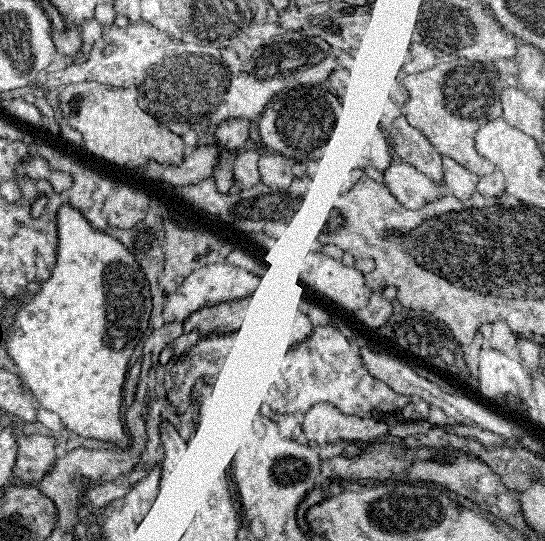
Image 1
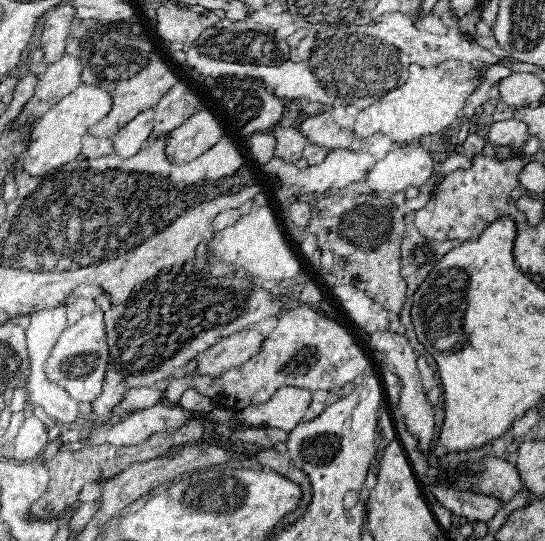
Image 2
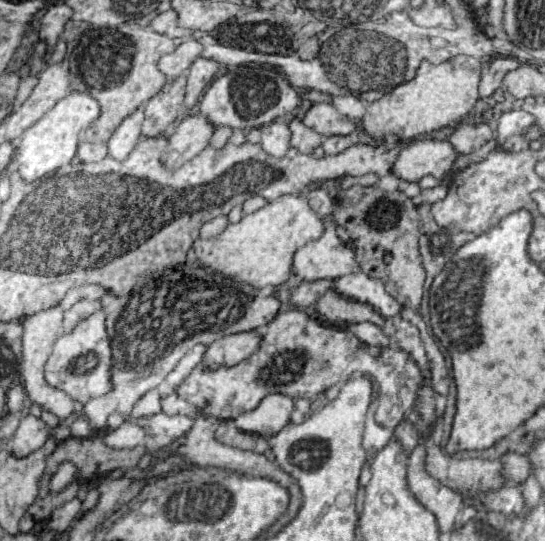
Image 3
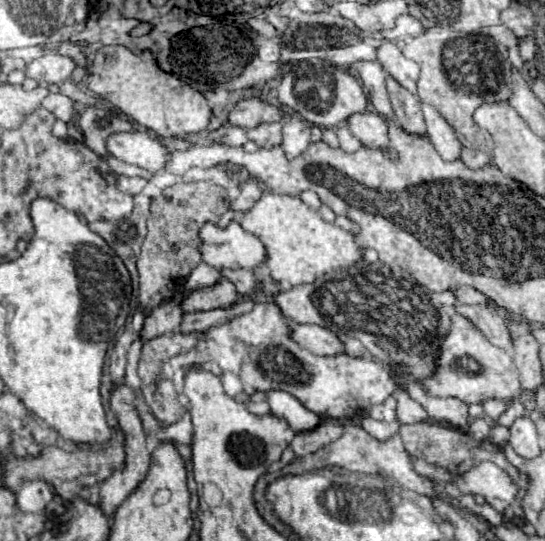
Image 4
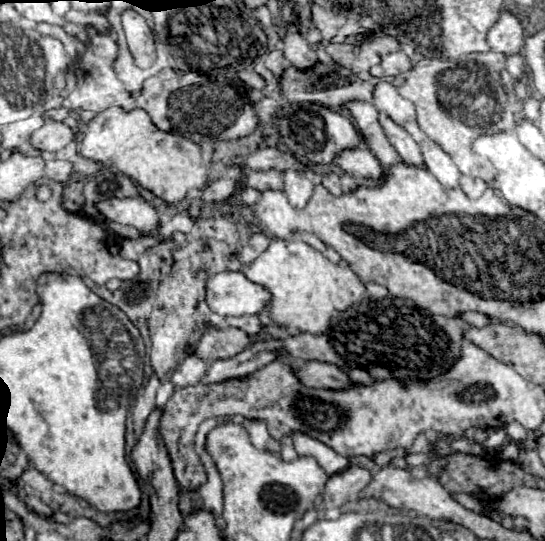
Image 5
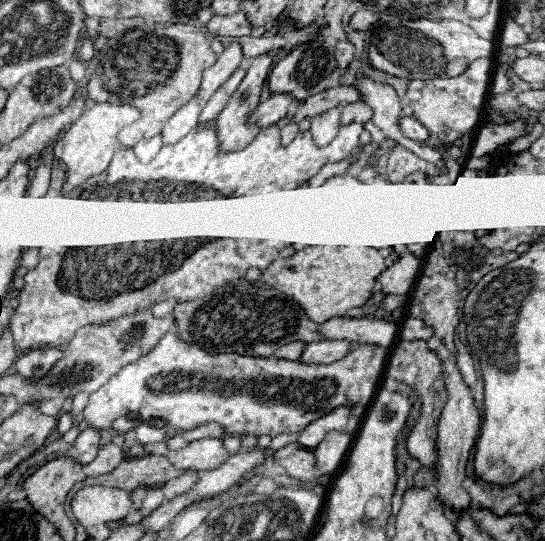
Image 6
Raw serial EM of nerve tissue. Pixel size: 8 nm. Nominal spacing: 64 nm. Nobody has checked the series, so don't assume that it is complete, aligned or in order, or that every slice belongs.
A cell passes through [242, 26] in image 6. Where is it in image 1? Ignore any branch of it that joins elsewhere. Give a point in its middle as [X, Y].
[424, 59]

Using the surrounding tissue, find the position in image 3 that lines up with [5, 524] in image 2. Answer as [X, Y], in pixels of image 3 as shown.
[0, 527]

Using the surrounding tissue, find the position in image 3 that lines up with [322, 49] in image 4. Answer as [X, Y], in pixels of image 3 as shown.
[251, 50]

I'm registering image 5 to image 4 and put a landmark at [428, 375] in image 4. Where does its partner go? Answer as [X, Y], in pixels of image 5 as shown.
[451, 407]

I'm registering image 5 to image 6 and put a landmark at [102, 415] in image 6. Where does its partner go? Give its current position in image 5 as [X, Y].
[530, 414]

